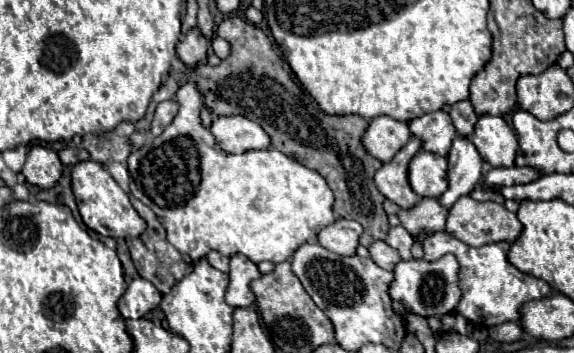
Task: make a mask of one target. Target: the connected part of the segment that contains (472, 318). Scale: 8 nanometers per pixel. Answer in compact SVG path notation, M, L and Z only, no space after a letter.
M436 232L424 242L424 260L428 260L428 262L436 262L446 254L456 256L458 266L460 266L458 284L462 290L462 298L460 298L458 306L454 308L454 312L464 316L476 328L496 326L496 324L502 324L508 320L518 322L518 316L520 316L518 310L524 302L548 296L552 292L552 288L544 280L534 278L534 276L524 274L518 268L514 268L506 258L508 248L510 248L508 242L492 242L492 244L484 244L480 248L470 248L468 244L460 242L458 238L454 238L448 232Z

